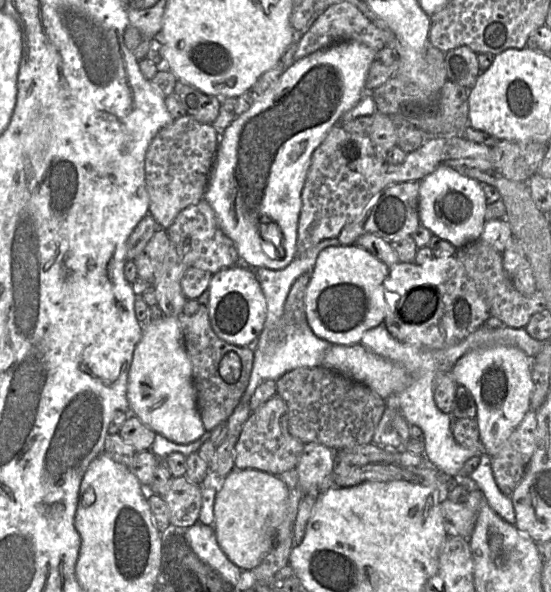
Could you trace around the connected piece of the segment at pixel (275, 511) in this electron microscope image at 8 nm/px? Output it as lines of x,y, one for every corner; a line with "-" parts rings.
234,469
220,481
214,503
213,527
219,546
241,569
254,569
275,546
287,508
288,489
278,476
256,469

